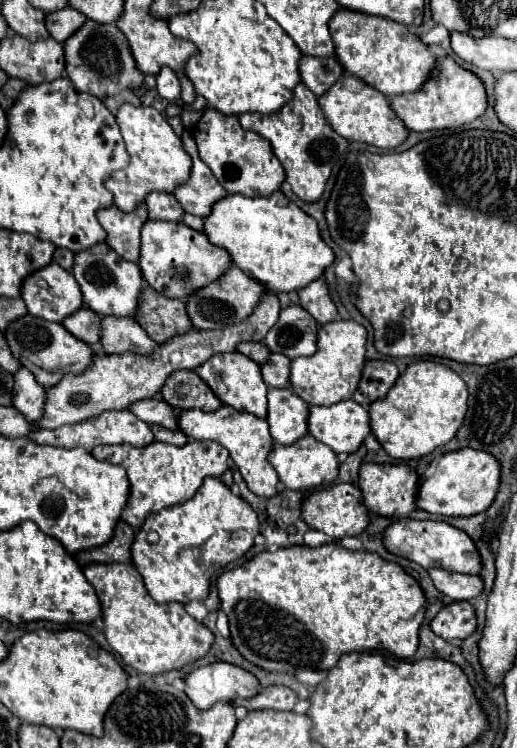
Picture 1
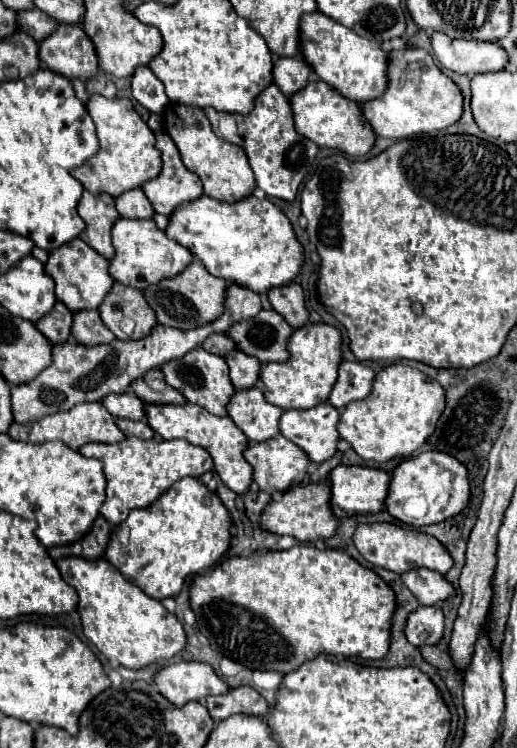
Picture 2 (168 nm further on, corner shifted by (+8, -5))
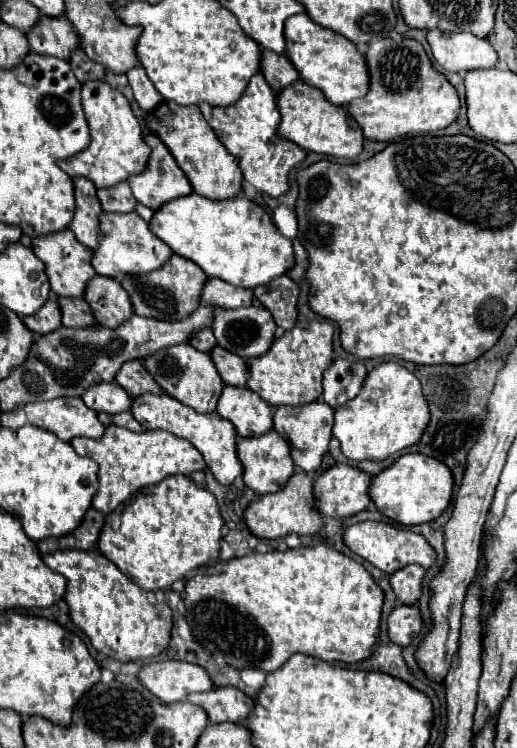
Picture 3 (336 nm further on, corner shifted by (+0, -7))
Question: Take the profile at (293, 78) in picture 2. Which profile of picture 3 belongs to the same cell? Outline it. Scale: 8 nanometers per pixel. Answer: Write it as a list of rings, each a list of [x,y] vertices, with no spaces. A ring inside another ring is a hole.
[[[262,50],[260,72],[266,78],[266,82],[270,82],[270,86],[274,86],[274,92],[278,92],[284,86],[298,80],[298,72],[292,66],[292,62],[288,60],[288,56],[286,54],[274,54],[270,50]]]

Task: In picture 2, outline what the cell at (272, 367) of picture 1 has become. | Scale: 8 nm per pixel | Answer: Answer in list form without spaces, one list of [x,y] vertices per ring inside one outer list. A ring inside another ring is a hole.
[[[240,350],[230,352],[224,360],[230,366],[230,380],[238,390],[252,388],[258,384],[258,368],[262,368],[260,360],[254,360],[252,356],[246,356]]]

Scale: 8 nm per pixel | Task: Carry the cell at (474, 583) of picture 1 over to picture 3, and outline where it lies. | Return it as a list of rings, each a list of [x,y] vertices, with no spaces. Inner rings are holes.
[[[418,564],[404,566],[402,570],[396,570],[390,576],[390,586],[402,604],[416,604],[418,596],[422,594],[420,588],[422,576],[424,576],[424,568]]]

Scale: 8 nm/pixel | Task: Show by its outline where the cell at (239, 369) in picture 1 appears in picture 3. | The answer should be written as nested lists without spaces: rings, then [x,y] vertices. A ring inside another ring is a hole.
[[[180,344],[180,346],[170,346],[168,350],[158,350],[154,354],[148,354],[146,360],[142,360],[144,368],[148,370],[150,376],[158,382],[158,386],[184,406],[196,410],[196,412],[214,412],[220,392],[222,392],[222,378],[218,376],[210,356],[206,352],[198,352],[190,344]]]

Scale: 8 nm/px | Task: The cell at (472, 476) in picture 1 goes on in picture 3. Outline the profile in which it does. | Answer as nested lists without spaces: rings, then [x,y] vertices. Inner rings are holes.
[[[402,454],[398,460],[392,462],[392,466],[372,476],[368,496],[376,504],[380,514],[394,522],[412,526],[438,518],[450,504],[452,488],[452,474],[442,462],[424,454]]]

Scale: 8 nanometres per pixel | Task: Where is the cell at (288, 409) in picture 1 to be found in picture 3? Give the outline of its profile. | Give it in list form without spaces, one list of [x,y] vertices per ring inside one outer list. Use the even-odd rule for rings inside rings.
[[[224,386],[216,412],[234,424],[234,430],[242,438],[260,436],[272,430],[272,408],[258,398],[250,388]]]

